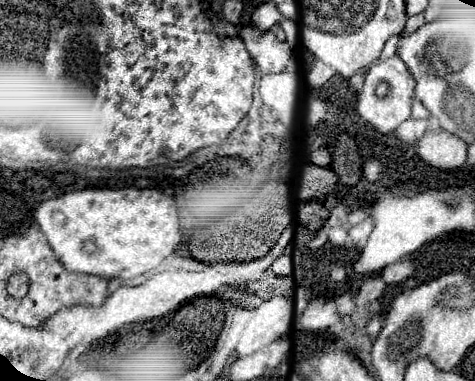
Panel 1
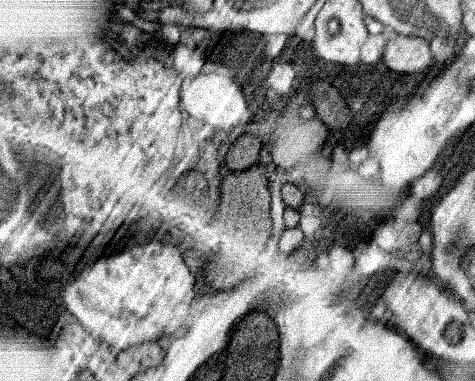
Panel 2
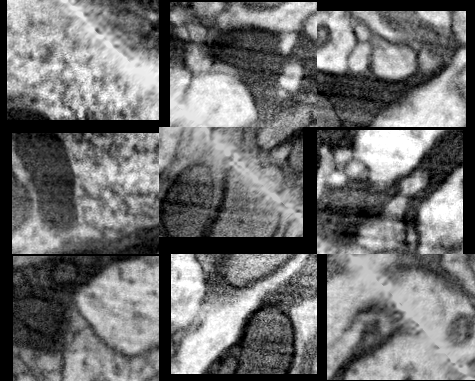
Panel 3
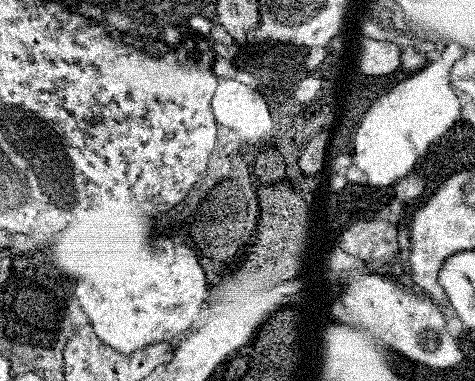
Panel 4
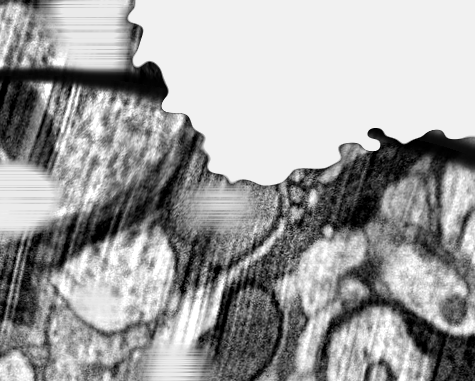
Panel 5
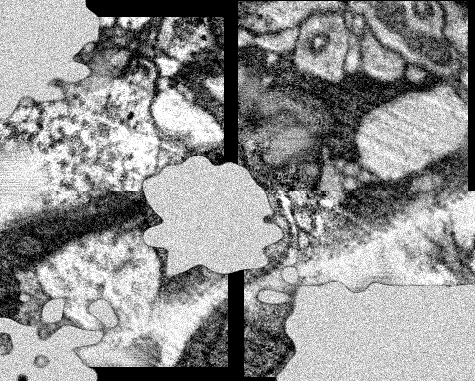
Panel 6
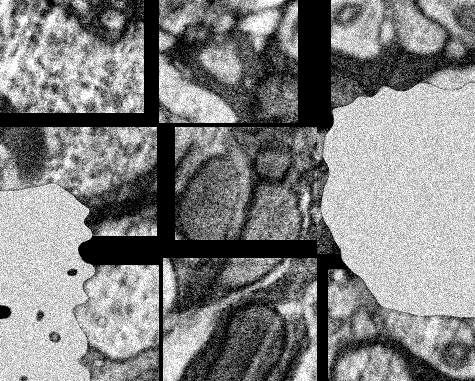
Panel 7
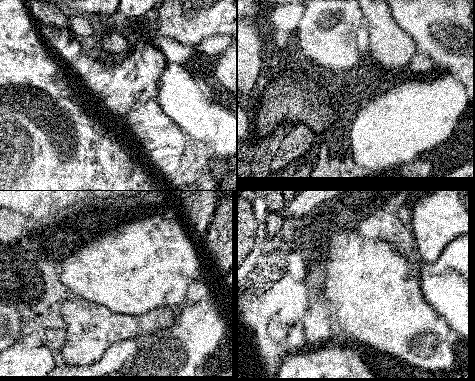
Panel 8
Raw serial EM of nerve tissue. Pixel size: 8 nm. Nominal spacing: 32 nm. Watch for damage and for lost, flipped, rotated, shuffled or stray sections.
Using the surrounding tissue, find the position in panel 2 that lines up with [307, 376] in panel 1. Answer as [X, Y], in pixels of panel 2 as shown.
[385, 321]

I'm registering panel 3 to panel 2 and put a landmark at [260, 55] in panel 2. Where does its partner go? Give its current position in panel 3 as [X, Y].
[270, 54]

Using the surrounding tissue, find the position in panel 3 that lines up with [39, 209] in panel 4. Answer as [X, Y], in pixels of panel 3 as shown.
[35, 226]

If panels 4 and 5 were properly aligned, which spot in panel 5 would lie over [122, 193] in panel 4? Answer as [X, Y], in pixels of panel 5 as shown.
[100, 176]

